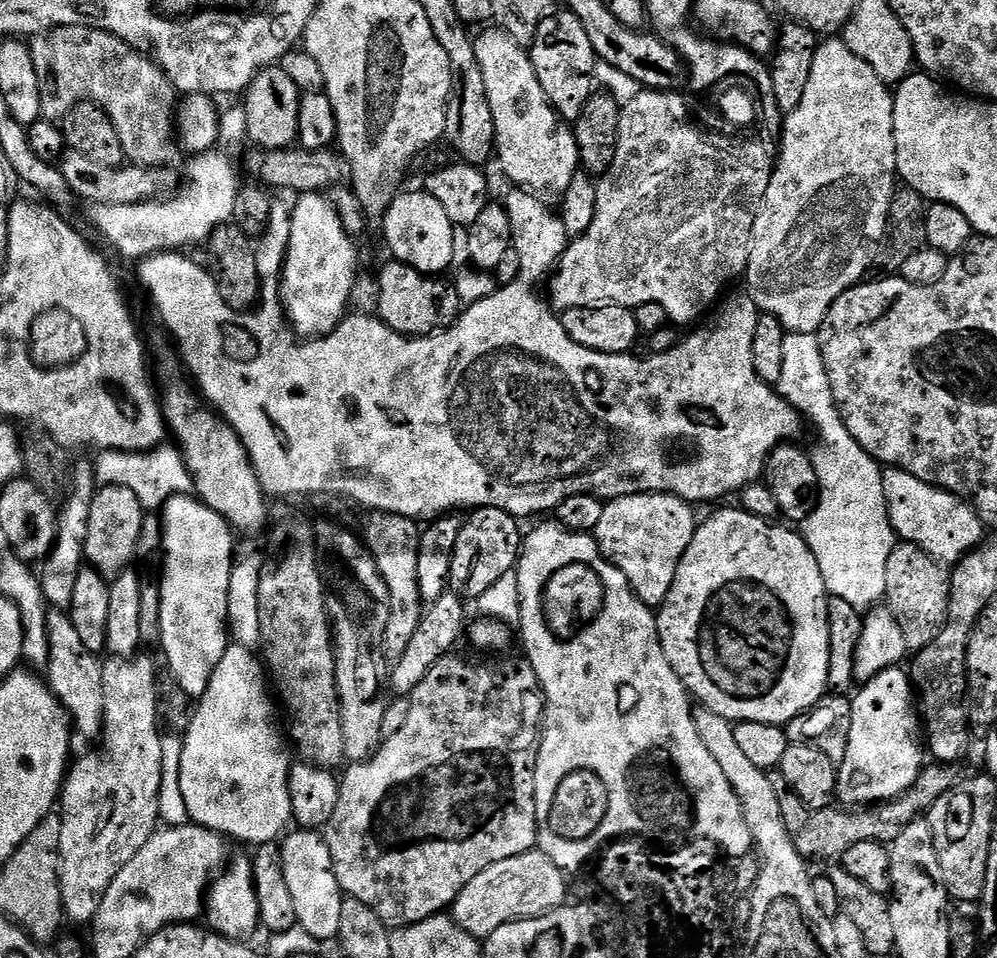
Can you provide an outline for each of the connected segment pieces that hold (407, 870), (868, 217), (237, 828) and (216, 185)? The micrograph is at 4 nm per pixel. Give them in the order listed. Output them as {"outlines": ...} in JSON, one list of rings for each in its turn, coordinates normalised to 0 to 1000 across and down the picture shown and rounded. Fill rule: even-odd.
{"outlines":[[[[450,683],[435,691],[435,695],[431,695],[431,704],[427,704],[427,708],[423,708],[423,712],[419,712],[417,719],[408,728],[411,745],[407,745],[407,758],[403,758],[399,766],[388,769],[369,792],[350,796],[344,803],[345,811],[342,809],[339,814],[337,840],[323,864],[342,932],[371,946],[371,950],[375,950],[375,954],[379,954],[379,958],[383,958],[383,962],[393,971],[442,955],[452,949],[467,921],[471,921],[471,916],[479,916],[487,904],[533,889],[540,881],[538,787],[542,783],[546,749],[546,724],[540,704],[531,689],[522,683],[506,685],[503,689],[468,689],[457,684]]],[[[830,40],[819,49],[816,56],[816,69],[812,69],[812,86],[808,88],[808,98],[804,98],[804,106],[800,115],[789,118],[785,122],[785,137],[781,143],[782,164],[776,167],[776,178],[772,186],[772,194],[768,198],[766,213],[758,225],[754,241],[754,257],[750,261],[750,292],[749,304],[757,315],[758,320],[768,330],[780,332],[784,336],[787,348],[817,347],[821,348],[826,341],[826,333],[830,330],[832,319],[841,310],[864,295],[872,287],[871,279],[877,276],[881,264],[889,249],[891,240],[891,220],[895,204],[901,199],[901,181],[899,177],[899,153],[897,152],[897,106],[896,93],[888,88],[881,77],[865,63],[853,48],[849,48],[846,41]]],[[[230,671],[229,677],[223,683],[223,691],[219,691],[211,708],[211,716],[196,736],[188,764],[183,768],[185,782],[180,793],[180,816],[190,857],[226,874],[246,877],[252,883],[274,880],[294,855],[289,824],[290,782],[286,769],[285,772],[281,769],[272,730],[267,697],[258,682],[254,677],[244,676],[242,672]]],[[[210,157],[194,162],[185,175],[189,196],[182,195],[168,207],[141,213],[94,213],[87,219],[100,246],[120,267],[139,273],[146,267],[170,261],[189,261],[192,255],[204,256],[214,249],[216,238],[237,224],[237,208],[243,188],[237,185],[237,171],[229,159]]]]}

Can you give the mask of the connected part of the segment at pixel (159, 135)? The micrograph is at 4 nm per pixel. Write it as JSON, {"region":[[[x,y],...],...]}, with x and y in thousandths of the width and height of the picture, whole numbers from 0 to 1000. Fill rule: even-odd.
{"region":[[[85,25],[50,29],[31,39],[30,49],[34,61],[34,77],[38,77],[40,120],[43,124],[63,126],[75,109],[91,106],[103,113],[110,127],[114,127],[114,136],[122,147],[124,162],[131,170],[140,174],[165,174],[173,169],[173,161],[175,157],[177,159],[175,118],[178,114],[179,97],[155,62],[133,50],[122,40],[97,29],[88,29]]]}

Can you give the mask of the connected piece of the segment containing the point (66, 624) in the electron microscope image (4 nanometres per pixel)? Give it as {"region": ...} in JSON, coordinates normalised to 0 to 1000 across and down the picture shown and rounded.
{"region":[[[60,637],[48,640],[48,696],[46,713],[69,747],[77,765],[92,772],[104,762],[104,730],[102,729],[102,693],[97,682],[86,678],[72,652],[71,642]]]}

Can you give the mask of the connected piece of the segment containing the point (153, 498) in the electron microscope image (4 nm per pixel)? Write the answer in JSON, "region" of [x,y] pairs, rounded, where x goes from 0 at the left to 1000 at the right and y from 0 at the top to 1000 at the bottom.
{"region":[[[159,465],[145,472],[124,472],[103,469],[95,476],[93,489],[99,506],[124,506],[138,517],[146,532],[161,531],[171,519],[192,517],[196,509],[194,499],[186,486],[185,478],[178,467]]]}

